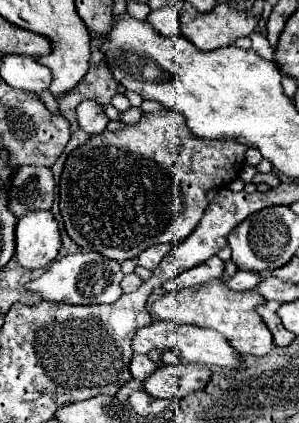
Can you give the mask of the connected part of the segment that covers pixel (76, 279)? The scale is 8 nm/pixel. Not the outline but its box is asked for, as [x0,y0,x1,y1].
[26,250,124,304]

